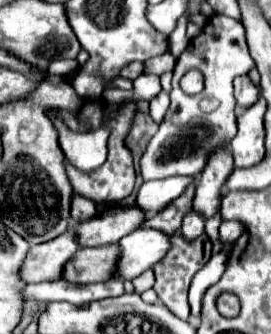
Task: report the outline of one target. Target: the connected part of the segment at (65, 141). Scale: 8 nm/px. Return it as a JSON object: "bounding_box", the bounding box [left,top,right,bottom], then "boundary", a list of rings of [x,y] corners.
{"bounding_box":[47,108,109,172],"boundary":[[[55,108],[47,110],[47,118],[59,132],[59,146],[65,158],[83,172],[99,168],[107,158],[107,136],[109,130],[105,124],[93,132],[73,132],[63,126],[59,112]]]}

